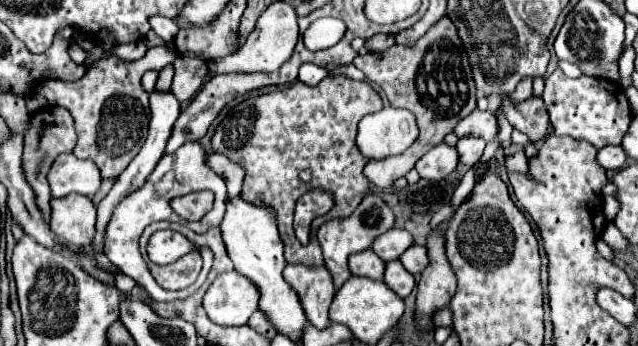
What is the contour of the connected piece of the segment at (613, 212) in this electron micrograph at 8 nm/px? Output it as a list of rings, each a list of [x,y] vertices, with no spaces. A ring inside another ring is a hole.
[[[603,196],[602,201],[604,215],[607,220],[612,222],[620,210],[620,203],[613,196]]]

